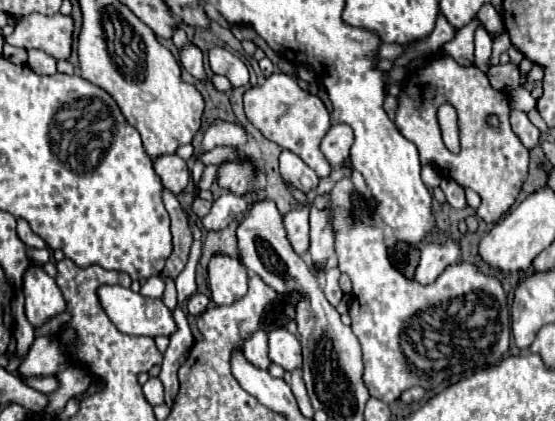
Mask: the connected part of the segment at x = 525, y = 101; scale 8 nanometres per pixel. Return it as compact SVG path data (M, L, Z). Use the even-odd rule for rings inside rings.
M521 86L512 91L509 98L511 107L526 113L537 104L537 101L531 96L531 93Z

